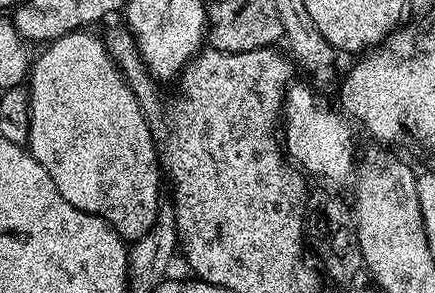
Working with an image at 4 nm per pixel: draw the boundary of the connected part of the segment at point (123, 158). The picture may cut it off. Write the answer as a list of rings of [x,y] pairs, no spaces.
[[[74,31],[72,33],[65,33],[58,41],[48,42],[42,48],[45,50],[38,57],[36,54],[27,78],[29,111],[31,113],[31,131],[29,132],[29,144],[27,148],[29,154],[35,160],[43,163],[43,171],[47,171],[47,175],[51,175],[55,187],[59,187],[59,195],[63,195],[63,199],[67,199],[67,203],[79,207],[79,211],[87,211],[91,215],[102,217],[120,237],[124,237],[126,242],[132,243],[147,231],[151,231],[151,223],[155,221],[157,209],[163,203],[163,197],[161,197],[163,169],[159,164],[159,149],[155,144],[154,134],[149,127],[149,118],[146,117],[140,103],[137,102],[137,97],[133,94],[132,87],[127,84],[124,76],[119,72],[115,64],[115,58],[109,53],[104,40],[100,36],[92,37],[89,33],[92,32]]]

